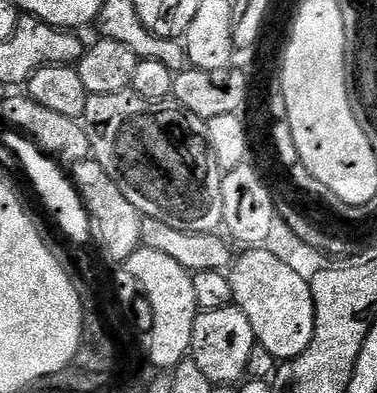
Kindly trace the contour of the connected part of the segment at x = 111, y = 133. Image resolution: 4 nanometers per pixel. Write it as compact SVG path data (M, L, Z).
M133 91L90 97L84 124L86 134L90 140L90 151L93 160L98 161L100 167L104 167L104 171L118 184L120 191L124 191L128 203L132 203L132 207L136 207L143 217L160 219L164 223L168 223L168 227L176 227L176 231L181 233L212 233L221 230L223 228L222 220L224 219L224 183L222 182L224 171L218 165L214 153L210 150L210 139L206 135L205 128L195 118L191 117L186 110L177 107L169 109L168 106L169 104L166 103L155 103L144 99L140 94Z

